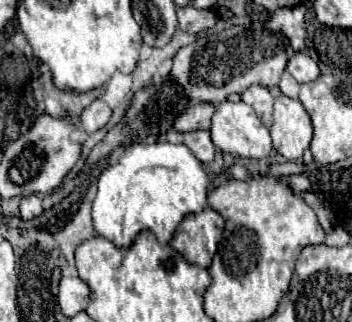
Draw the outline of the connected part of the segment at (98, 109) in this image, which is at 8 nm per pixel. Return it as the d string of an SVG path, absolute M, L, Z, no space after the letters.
M97 98L91 106L87 106L87 108L81 112L79 118L81 118L83 130L85 130L87 134L91 134L91 132L103 128L103 126L109 122L109 118L111 118L111 108L109 108L101 98Z

